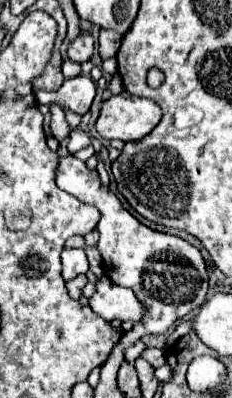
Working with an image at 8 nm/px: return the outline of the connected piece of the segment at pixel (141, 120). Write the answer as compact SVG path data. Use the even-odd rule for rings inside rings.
M122 92L102 104L96 130L106 140L142 140L162 118L160 106L150 98Z

